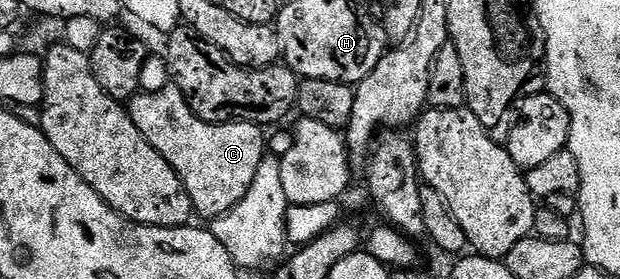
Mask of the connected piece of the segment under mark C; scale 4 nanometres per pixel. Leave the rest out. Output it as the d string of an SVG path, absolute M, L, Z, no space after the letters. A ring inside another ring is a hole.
M175 86L161 88L161 92L142 92L126 103L127 115L137 124L137 132L149 140L149 144L177 172L185 192L189 192L192 211L206 220L220 218L229 208L233 208L243 199L245 192L253 184L253 176L257 176L257 168L261 168L261 160L265 157L265 134L254 122L206 122L198 118L185 96Z

